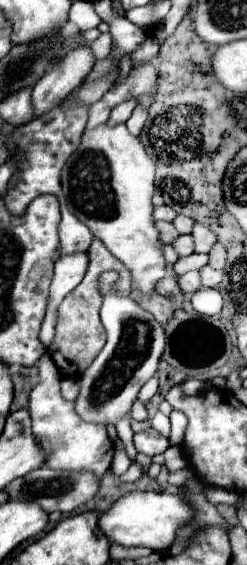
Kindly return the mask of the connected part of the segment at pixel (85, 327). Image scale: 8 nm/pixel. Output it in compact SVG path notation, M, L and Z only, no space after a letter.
M97 238L93 240L91 248L89 248L89 266L87 266L87 272L85 272L85 278L83 282L71 290L65 300L61 302L59 306L59 314L57 314L57 326L55 326L55 338L49 346L49 352L51 352L51 358L55 362L55 366L59 368L59 374L63 378L67 376L79 376L85 368L91 366L93 358L101 352L101 348L105 346L105 340L107 340L107 334L105 334L105 328L101 324L101 318L99 318L99 304L101 304L101 296L99 296L99 288L97 288L97 280L99 280L99 274L103 270L117 270L121 274L121 282L119 282L119 288L123 288L123 296L131 294L131 274L129 270L123 266L121 260L117 260L113 254L109 254L109 250L105 248L103 242L97 242Z

